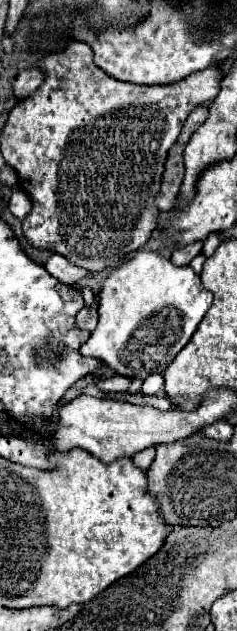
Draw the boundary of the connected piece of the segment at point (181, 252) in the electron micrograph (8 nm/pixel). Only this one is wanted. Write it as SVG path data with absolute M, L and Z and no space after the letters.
M198 240L198 242L186 244L186 246L176 246L176 248L174 248L174 252L172 252L172 260L174 260L174 264L176 264L176 266L190 264L190 262L192 262L192 258L200 254L202 244L204 244L204 242L202 242L202 240Z

